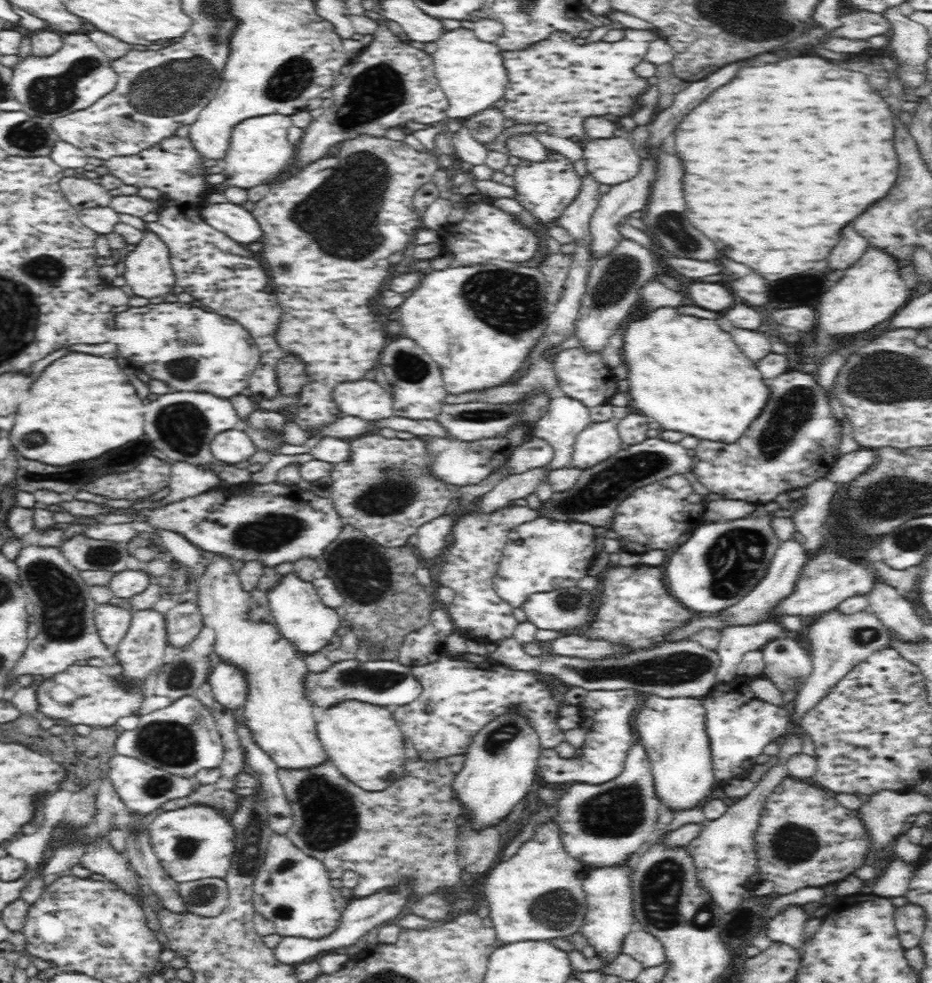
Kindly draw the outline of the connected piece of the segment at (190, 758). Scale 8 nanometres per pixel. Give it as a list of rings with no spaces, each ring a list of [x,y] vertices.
[[[193,695],[183,696],[168,707],[140,716],[134,730],[120,732],[114,748],[118,754],[134,757],[154,768],[188,779],[196,772],[219,768],[224,756],[222,738],[210,707]]]

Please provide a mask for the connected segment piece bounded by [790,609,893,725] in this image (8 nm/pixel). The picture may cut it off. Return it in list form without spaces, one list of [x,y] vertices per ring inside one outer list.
[[[869,609],[854,615],[842,615],[835,610],[821,614],[821,617],[810,626],[809,640],[811,650],[809,653],[811,669],[803,680],[800,688],[796,690],[795,701],[791,705],[791,722],[799,724],[801,716],[814,706],[829,688],[838,682],[854,665],[866,660],[873,652],[882,647],[890,646],[892,633]]]

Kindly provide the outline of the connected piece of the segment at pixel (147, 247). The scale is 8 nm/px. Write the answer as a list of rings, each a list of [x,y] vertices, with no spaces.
[[[152,229],[144,230],[141,239],[135,245],[136,248],[127,253],[127,258],[124,261],[126,272],[123,276],[128,286],[132,288],[135,295],[148,299],[158,296],[170,296],[169,292],[176,284],[168,245]]]

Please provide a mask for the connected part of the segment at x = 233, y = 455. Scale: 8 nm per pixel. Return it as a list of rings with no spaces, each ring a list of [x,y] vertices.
[[[240,427],[220,432],[210,443],[210,450],[217,461],[228,465],[248,462],[259,451],[250,435]]]

